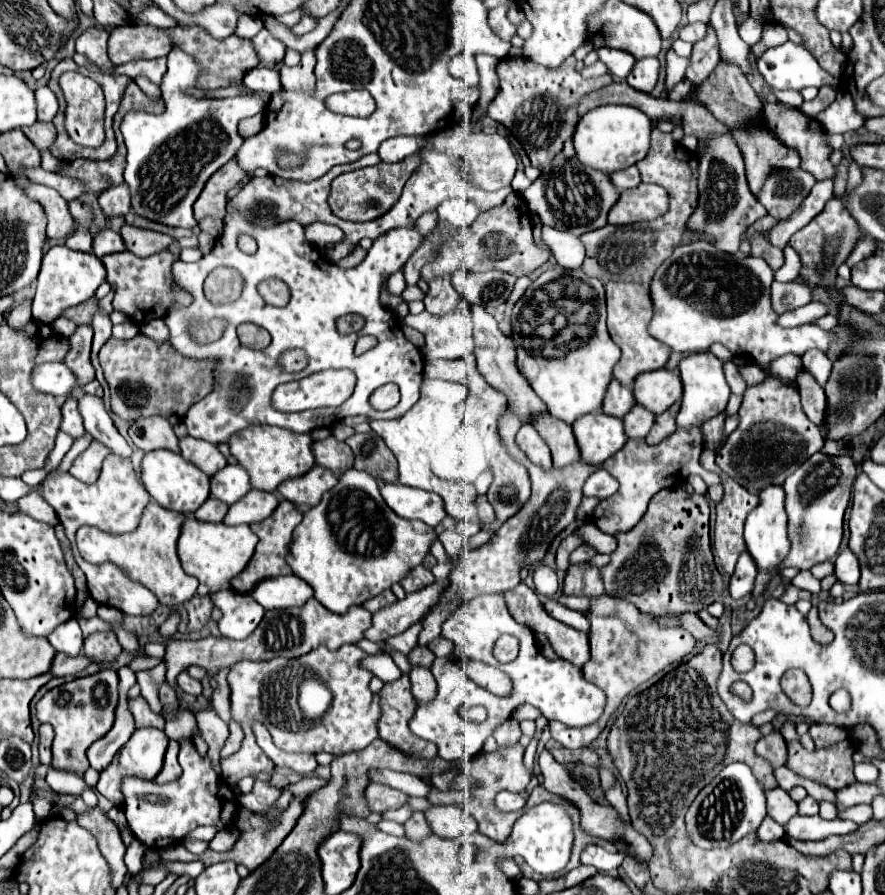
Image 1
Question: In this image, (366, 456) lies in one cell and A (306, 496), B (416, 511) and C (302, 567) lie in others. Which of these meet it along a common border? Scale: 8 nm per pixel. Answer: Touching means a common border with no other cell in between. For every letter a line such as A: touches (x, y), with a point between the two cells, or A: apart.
A: apart
B: touches (387, 481)
C: touches (365, 472)

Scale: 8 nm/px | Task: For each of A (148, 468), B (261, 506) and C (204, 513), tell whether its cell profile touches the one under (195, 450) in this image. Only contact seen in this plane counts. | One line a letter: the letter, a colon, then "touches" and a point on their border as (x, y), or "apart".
A: touches (195, 465)
B: apart
C: apart

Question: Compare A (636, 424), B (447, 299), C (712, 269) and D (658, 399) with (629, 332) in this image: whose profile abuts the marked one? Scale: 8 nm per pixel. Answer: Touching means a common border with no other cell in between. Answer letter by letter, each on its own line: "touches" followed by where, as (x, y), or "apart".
A: apart
B: apart
C: touches (651, 321)
D: touches (646, 372)

